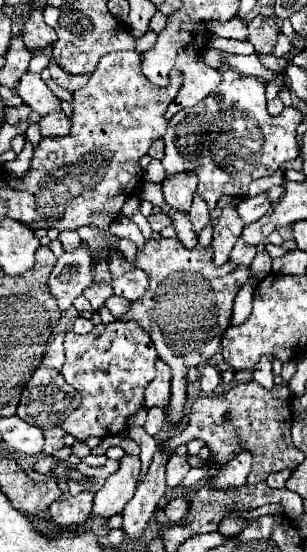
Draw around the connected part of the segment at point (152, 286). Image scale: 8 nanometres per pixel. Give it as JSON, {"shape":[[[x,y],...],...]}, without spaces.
{"shape":[[[163,237],[157,241],[149,239],[139,251],[135,265],[149,275],[149,287],[141,299],[133,301],[133,309],[125,315],[125,319],[135,319],[151,335],[159,359],[171,367],[173,395],[167,415],[171,425],[179,425],[185,407],[187,369],[205,363],[219,351],[221,337],[229,327],[233,299],[241,287],[241,281],[235,277],[241,277],[245,283],[251,269],[237,267],[233,263],[215,267],[211,247],[203,249],[197,245],[195,249],[185,249],[179,239]]]}

